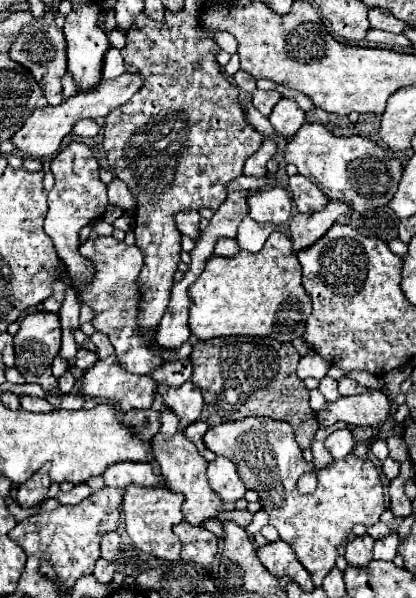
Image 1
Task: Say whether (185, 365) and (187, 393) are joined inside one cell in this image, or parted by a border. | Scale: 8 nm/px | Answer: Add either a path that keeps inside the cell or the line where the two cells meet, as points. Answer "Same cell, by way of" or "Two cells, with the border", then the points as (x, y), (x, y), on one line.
Two cells, with the border (157, 386), (160, 386), (160, 384), (168, 384), (169, 386), (174, 386), (175, 388), (178, 388), (178, 386), (182, 386), (184, 382), (190, 381)

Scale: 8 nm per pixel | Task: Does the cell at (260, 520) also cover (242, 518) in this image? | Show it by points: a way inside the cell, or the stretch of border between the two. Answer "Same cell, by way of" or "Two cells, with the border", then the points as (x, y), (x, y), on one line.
Two cells, with the border (245, 529), (250, 525), (250, 522), (252, 522), (253, 515)

